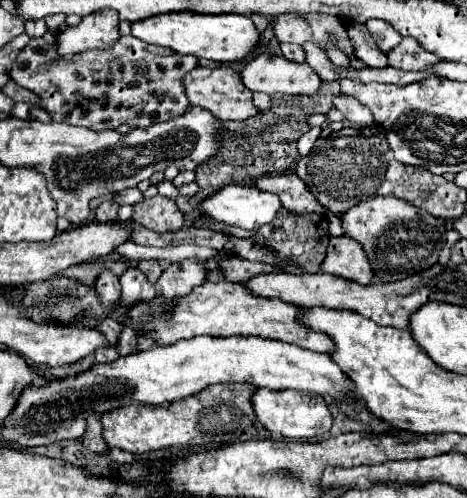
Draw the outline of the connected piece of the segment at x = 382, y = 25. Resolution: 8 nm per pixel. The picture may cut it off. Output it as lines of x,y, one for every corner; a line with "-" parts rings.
368,20
366,28
382,52
388,52
390,48
394,48
402,40
402,36
384,20

